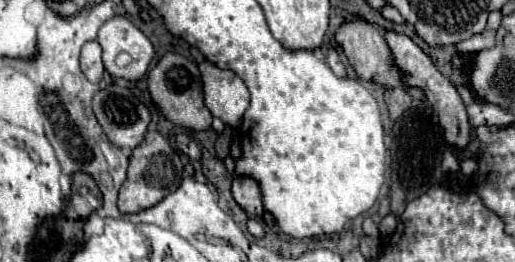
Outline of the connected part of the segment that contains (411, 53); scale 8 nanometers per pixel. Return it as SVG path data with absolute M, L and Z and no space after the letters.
M386 30L386 44L390 46L394 64L402 72L402 82L408 86L418 86L424 90L432 110L436 112L436 116L440 120L440 126L444 128L446 142L454 144L456 148L464 148L470 142L470 124L468 124L468 116L466 116L466 106L464 106L458 90L452 86L452 82L446 76L442 76L438 72L432 58L428 54L424 54L424 50L420 46L416 46L416 42L412 42L412 38L408 38L406 34Z

